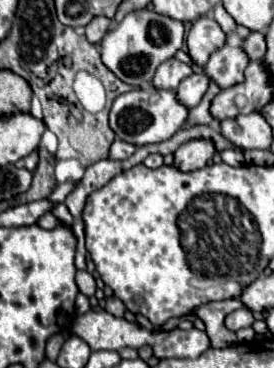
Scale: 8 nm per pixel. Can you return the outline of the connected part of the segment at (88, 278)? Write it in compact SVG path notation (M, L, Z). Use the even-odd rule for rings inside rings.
M77 271L77 287L87 297L95 295L95 279L93 279L93 275L87 273L87 271Z

